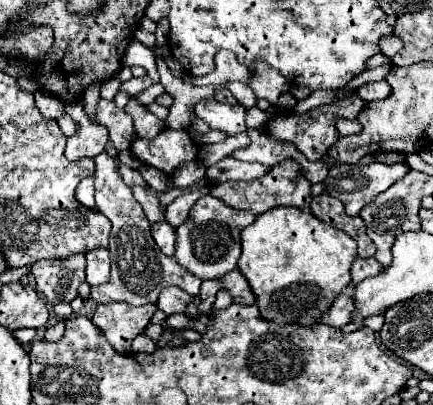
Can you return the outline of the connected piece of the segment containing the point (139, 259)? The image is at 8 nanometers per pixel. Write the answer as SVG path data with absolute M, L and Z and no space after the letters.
M100 153L96 159L96 209L104 213L112 223L110 233L110 259L112 271L110 281L106 285L90 287L90 299L96 303L110 303L110 301L124 301L128 305L140 307L158 301L158 293L164 287L180 287L188 295L196 297L200 291L200 279L194 277L188 269L182 269L174 257L164 255L150 235L150 221L146 219L140 203L134 199L132 191L122 183L118 175L116 161L106 153Z

